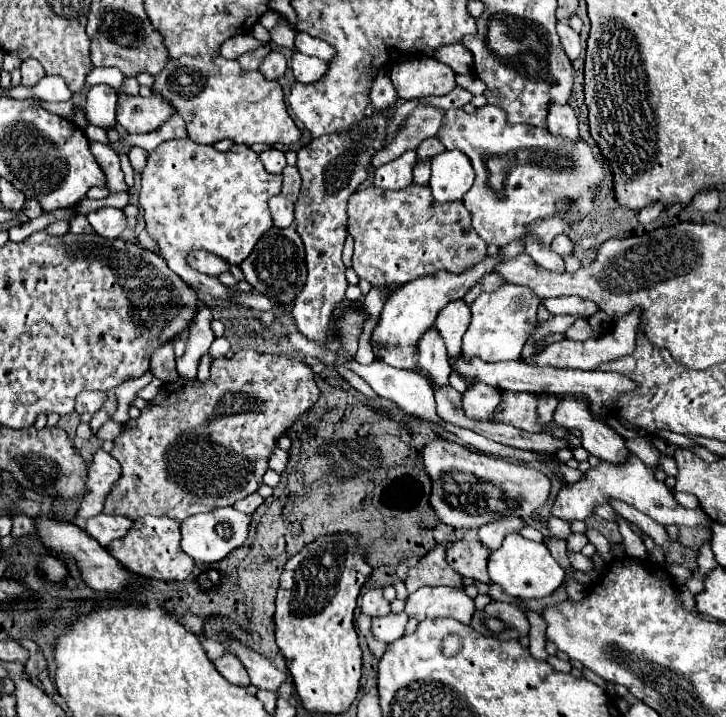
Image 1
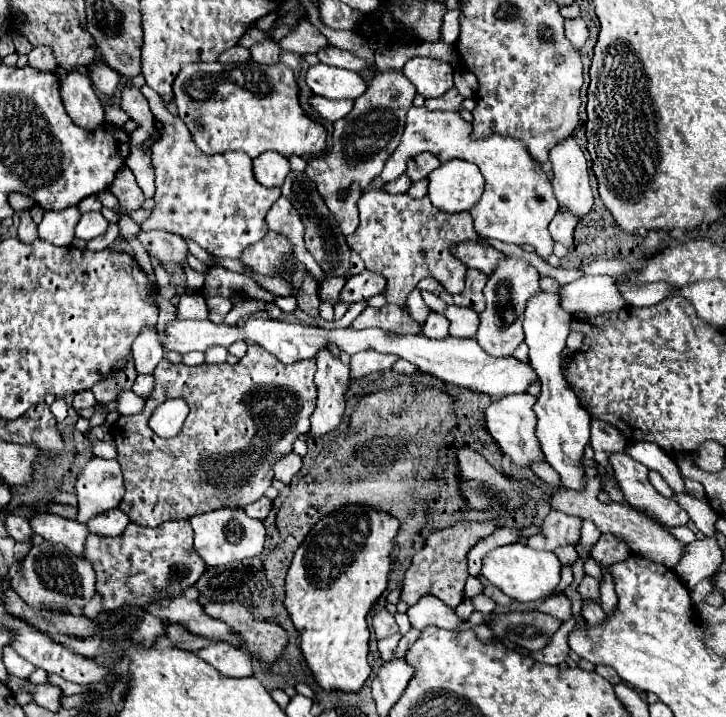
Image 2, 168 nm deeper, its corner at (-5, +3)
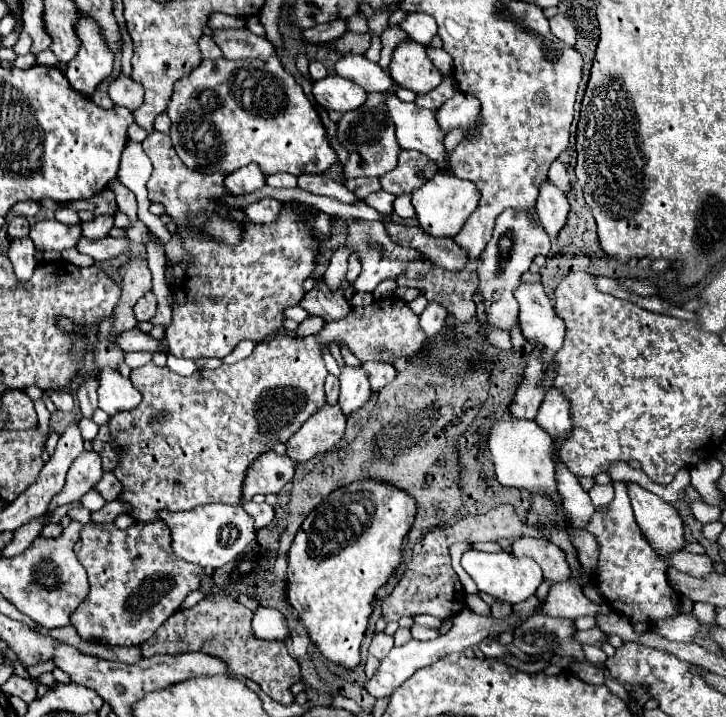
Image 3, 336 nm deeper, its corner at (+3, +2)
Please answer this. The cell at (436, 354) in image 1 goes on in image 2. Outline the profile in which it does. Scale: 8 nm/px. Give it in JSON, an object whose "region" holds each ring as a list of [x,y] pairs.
{"region":[[[430,312],[426,318],[426,324],[422,326],[422,334],[428,338],[444,338],[448,336],[448,326],[450,326],[450,320],[446,316]]]}

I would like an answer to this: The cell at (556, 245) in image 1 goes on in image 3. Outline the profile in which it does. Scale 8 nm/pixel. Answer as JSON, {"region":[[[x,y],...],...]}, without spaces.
{"region":[[[546,181],[540,187],[536,211],[538,211],[538,217],[540,217],[540,225],[554,239],[554,237],[558,237],[558,233],[566,225],[570,203],[558,187],[554,187],[550,181]]]}

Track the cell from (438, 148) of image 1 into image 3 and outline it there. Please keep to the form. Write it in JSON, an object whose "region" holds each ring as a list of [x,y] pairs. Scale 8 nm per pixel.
{"region":[[[402,151],[398,155],[398,165],[380,177],[382,189],[392,195],[412,193],[436,173],[434,161],[424,157],[420,151]]]}

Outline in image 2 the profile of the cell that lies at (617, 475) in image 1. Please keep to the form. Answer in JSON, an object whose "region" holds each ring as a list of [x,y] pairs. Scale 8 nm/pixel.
{"region":[[[551,510],[544,519],[543,530],[528,538],[526,544],[534,550],[554,552],[560,546],[576,546],[580,538],[580,518]]]}

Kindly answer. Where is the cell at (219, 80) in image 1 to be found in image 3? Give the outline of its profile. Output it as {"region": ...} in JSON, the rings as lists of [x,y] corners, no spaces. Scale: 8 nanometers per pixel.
{"region":[[[224,57],[202,61],[192,73],[176,81],[168,117],[172,119],[174,149],[180,151],[180,159],[190,169],[232,173],[248,163],[258,163],[264,175],[280,171],[300,175],[324,173],[336,161],[314,105],[278,57],[266,61],[228,61]]]}

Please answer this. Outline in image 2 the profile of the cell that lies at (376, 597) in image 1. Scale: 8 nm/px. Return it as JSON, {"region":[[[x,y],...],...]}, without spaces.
{"region":[[[382,610],[382,612],[374,614],[372,616],[372,624],[374,624],[374,632],[376,632],[378,640],[388,638],[388,636],[392,636],[392,634],[398,632],[396,620],[394,620],[394,616],[388,610]]]}

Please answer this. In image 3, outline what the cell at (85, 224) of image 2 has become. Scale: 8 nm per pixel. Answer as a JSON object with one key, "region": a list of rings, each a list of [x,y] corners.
{"region":[[[46,219],[32,225],[30,237],[38,251],[62,251],[76,247],[76,241],[82,237],[82,229],[80,225],[64,225],[56,219]]]}

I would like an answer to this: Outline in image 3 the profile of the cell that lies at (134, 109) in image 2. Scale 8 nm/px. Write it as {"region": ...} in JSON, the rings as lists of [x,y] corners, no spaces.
{"region":[[[120,75],[116,81],[110,83],[108,95],[110,95],[110,99],[112,99],[116,105],[126,107],[126,109],[130,109],[130,111],[136,111],[136,109],[142,105],[144,91],[142,91],[142,87],[140,87],[136,81],[132,81],[130,77]]]}

